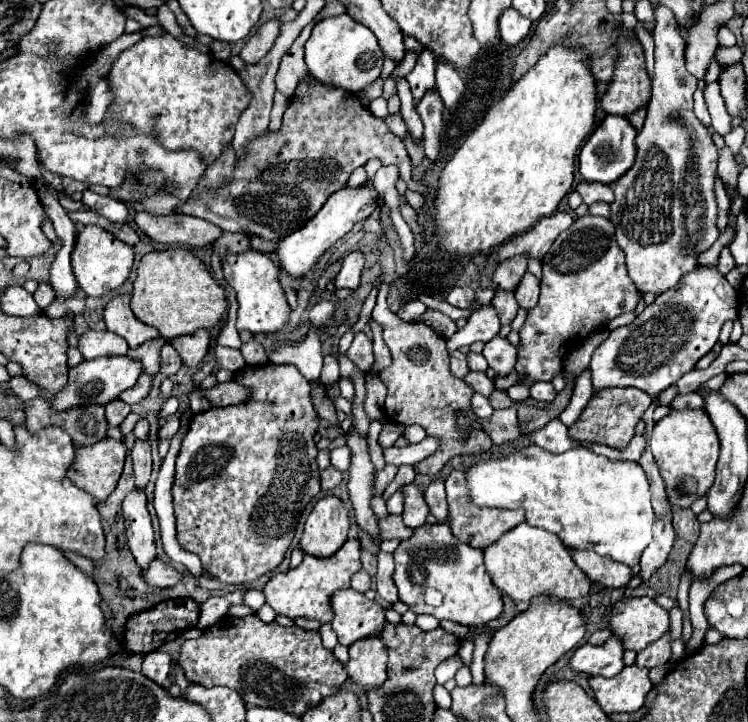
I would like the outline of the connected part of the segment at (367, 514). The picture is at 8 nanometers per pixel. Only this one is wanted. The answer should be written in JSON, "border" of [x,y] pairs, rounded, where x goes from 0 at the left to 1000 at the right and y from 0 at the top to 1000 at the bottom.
{"border":[[[467,596],[464,618],[472,623],[472,643],[467,651],[467,687],[475,706],[477,726],[501,748],[509,751],[507,742],[507,723],[496,706],[496,690],[499,690],[499,643],[493,637],[491,626],[491,607],[480,604],[477,596]]]}

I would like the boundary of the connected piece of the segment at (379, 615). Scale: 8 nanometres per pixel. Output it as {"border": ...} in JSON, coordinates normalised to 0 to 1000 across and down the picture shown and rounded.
{"border":[[[475,817],[448,820],[448,825],[443,825],[443,839],[448,848],[443,864],[459,895],[469,895],[493,881],[507,881],[517,864],[515,842]]]}

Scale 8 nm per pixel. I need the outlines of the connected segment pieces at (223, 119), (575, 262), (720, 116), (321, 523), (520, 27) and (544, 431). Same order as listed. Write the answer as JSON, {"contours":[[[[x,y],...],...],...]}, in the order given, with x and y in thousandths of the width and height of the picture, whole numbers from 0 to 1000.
{"contours":[[[[221,44],[218,50],[194,50],[189,58],[162,72],[151,94],[146,97],[146,114],[154,130],[154,141],[146,147],[140,161],[140,169],[148,186],[159,188],[156,169],[175,169],[186,180],[210,183],[213,194],[226,208],[250,208],[250,205],[266,208],[277,227],[285,227],[295,213],[298,202],[303,202],[311,194],[314,172],[325,150],[330,150],[336,139],[330,119],[325,116],[320,102],[311,97],[311,91],[306,94],[301,86],[290,83],[287,78],[279,78],[266,72],[263,66],[247,64],[242,55],[231,53],[226,44]]],[[[782,296],[779,302],[771,302],[763,316],[758,316],[737,341],[737,349],[726,357],[726,388],[723,388],[723,410],[721,421],[705,432],[705,443],[694,460],[697,465],[697,479],[694,479],[694,496],[689,514],[697,521],[695,530],[713,535],[715,529],[737,529],[745,518],[753,512],[753,497],[766,476],[779,474],[787,468],[790,460],[803,457],[820,443],[822,438],[833,432],[844,432],[852,427],[860,404],[849,396],[849,391],[838,380],[838,366],[836,366],[836,352],[828,343],[822,332],[822,313],[817,305]]],[[[961,114],[945,116],[940,127],[943,127],[943,141],[945,141],[945,150],[948,150],[948,158],[951,158],[951,166],[953,166],[951,175],[956,177],[956,183],[969,188],[972,183],[977,183],[977,161],[972,158]]],[[[451,687],[429,690],[410,715],[402,742],[402,762],[421,773],[445,770],[464,748],[467,706]]],[[[678,11],[678,17],[672,17],[672,22],[667,25],[667,39],[670,39],[670,55],[678,64],[691,64],[705,53],[710,30],[699,28],[699,22],[694,22],[686,11]]],[[[742,579],[731,590],[715,596],[707,601],[710,615],[731,623],[731,626],[758,626],[761,620],[769,620],[774,612],[763,612],[758,601],[758,590]]]]}

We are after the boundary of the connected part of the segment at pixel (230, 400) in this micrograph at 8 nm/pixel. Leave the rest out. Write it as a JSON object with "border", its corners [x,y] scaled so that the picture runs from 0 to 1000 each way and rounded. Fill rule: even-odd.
{"border":[[[301,529],[301,532],[290,532],[287,537],[271,540],[271,551],[282,557],[282,562],[306,562],[306,560],[320,560],[325,554],[330,554],[333,548],[333,537],[325,537],[317,529]]]}

